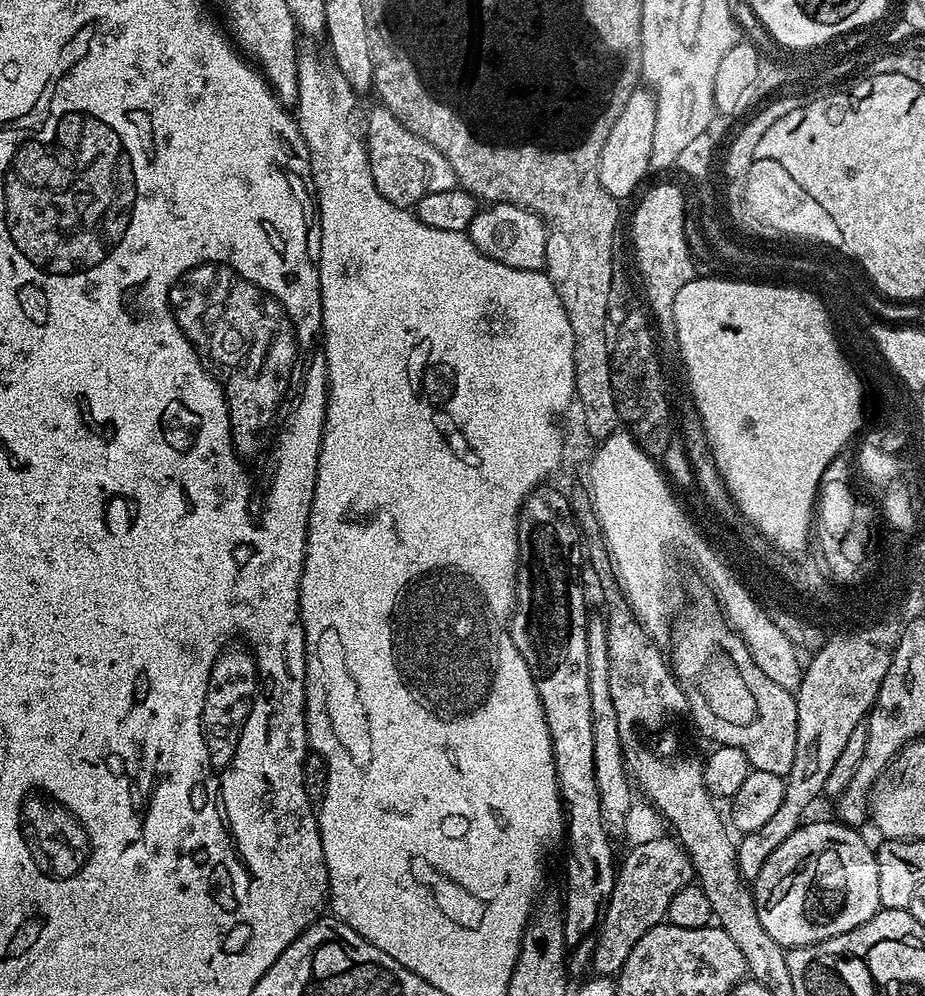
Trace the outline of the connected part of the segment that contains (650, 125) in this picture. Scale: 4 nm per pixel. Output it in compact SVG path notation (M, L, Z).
M637 90L630 94L618 122L610 129L610 138L602 146L602 158L598 166L598 178L602 186L617 200L624 199L639 186L652 164L652 147L654 146L654 122L656 121L656 97L648 90Z

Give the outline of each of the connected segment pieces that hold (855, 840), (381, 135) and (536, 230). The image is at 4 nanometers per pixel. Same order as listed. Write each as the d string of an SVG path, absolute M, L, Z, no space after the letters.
M835 819L808 823L801 823L794 834L790 834L790 838L786 838L786 842L774 850L774 854L766 858L766 866L762 866L762 874L758 874L754 882L758 922L762 922L766 934L770 934L770 938L774 938L774 942L781 944L785 950L810 946L838 934L846 934L874 918L874 914L881 909L878 862L873 845L868 845L856 833L859 831L855 827L841 824Z
M376 106L376 109L368 116L368 136L366 132L366 143L368 146L368 161L370 162L370 174L374 174L374 186L378 186L378 194L382 194L382 198L386 198L390 202L401 206L414 206L420 201L426 194L438 194L438 190L450 190L457 187L458 181L454 170L450 166L450 162L439 152L434 146L430 146L430 142L426 142L422 138L418 138L418 134L414 134L406 126L402 126L402 122L399 118L391 112L389 108L383 106Z
M488 204L477 211L466 235L472 239L474 246L482 254L506 266L514 266L514 270L538 272L544 268L548 231L544 219L535 216L529 208L519 208L513 204Z

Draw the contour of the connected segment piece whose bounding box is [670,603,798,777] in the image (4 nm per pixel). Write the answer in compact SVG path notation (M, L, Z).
M715 603L698 605L692 612L692 620L682 616L675 621L676 625L671 625L670 667L672 675L680 682L680 689L684 691L691 727L693 724L706 739L713 740L713 745L742 750L755 771L787 777L790 766L794 766L794 746L798 742L795 695L758 670L746 642L731 628Z

